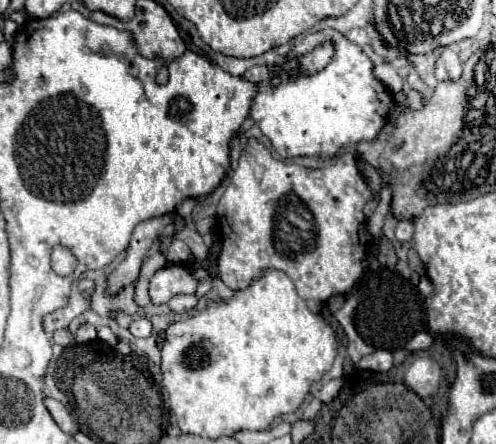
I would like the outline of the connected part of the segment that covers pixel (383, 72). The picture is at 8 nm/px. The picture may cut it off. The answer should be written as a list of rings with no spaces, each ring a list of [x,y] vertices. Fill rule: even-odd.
[[[383,63],[383,65],[375,65],[375,77],[379,81],[383,81],[383,85],[387,85],[393,93],[399,93],[403,89],[403,79],[399,77],[397,69],[391,63]]]

